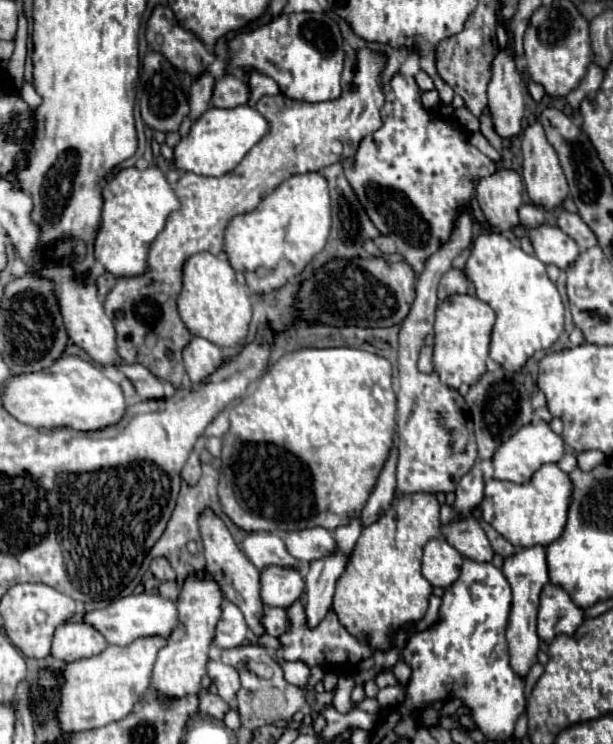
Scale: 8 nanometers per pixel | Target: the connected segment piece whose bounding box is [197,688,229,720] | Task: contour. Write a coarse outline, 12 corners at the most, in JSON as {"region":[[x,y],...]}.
{"region":[[199,690],[199,712],[223,718],[229,710],[217,694]]}

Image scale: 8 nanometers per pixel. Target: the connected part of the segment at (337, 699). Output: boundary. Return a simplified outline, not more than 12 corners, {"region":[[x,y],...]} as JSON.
{"region":[[339,678],[333,706],[339,714],[357,708],[353,678]]}

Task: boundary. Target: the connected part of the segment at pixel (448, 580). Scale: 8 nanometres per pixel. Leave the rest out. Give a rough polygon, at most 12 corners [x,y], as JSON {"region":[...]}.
{"region":[[443,538],[423,548],[421,568],[443,590],[459,578],[461,554]]}

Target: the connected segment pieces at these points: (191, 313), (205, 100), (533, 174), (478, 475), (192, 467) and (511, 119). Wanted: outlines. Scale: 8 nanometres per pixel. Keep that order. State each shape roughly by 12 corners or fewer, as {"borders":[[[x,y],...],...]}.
{"borders":[[[225,256],[185,260],[179,316],[221,348],[245,342],[251,300]],[[207,70],[193,80],[189,116],[197,120],[209,108],[215,78]],[[543,126],[523,130],[523,182],[533,204],[569,194]],[[473,466],[455,494],[457,514],[469,516],[483,500],[483,472]],[[197,452],[189,456],[181,478],[195,486],[201,478]],[[499,50],[489,110],[501,138],[523,130],[521,74],[511,50]]]}

